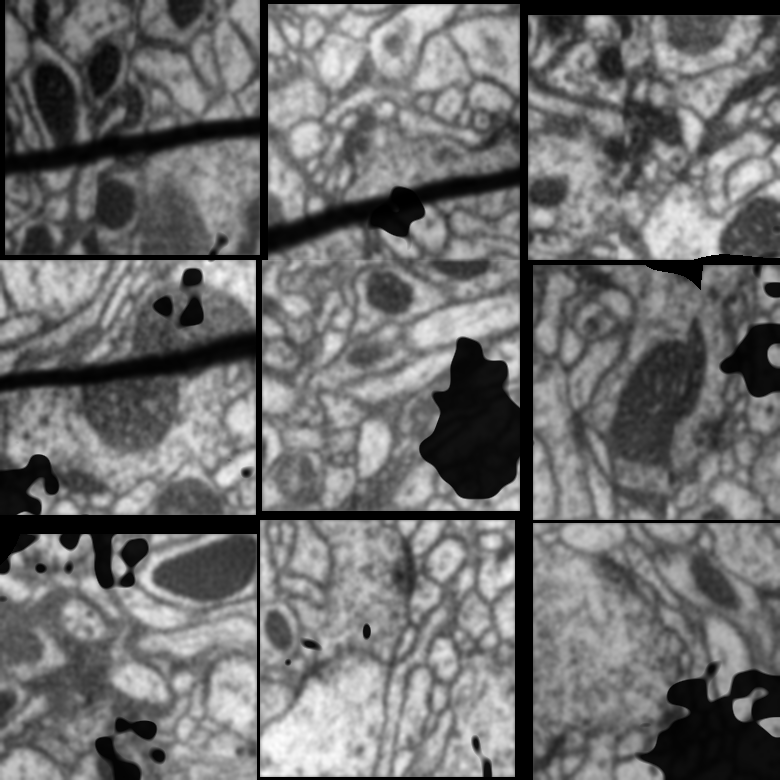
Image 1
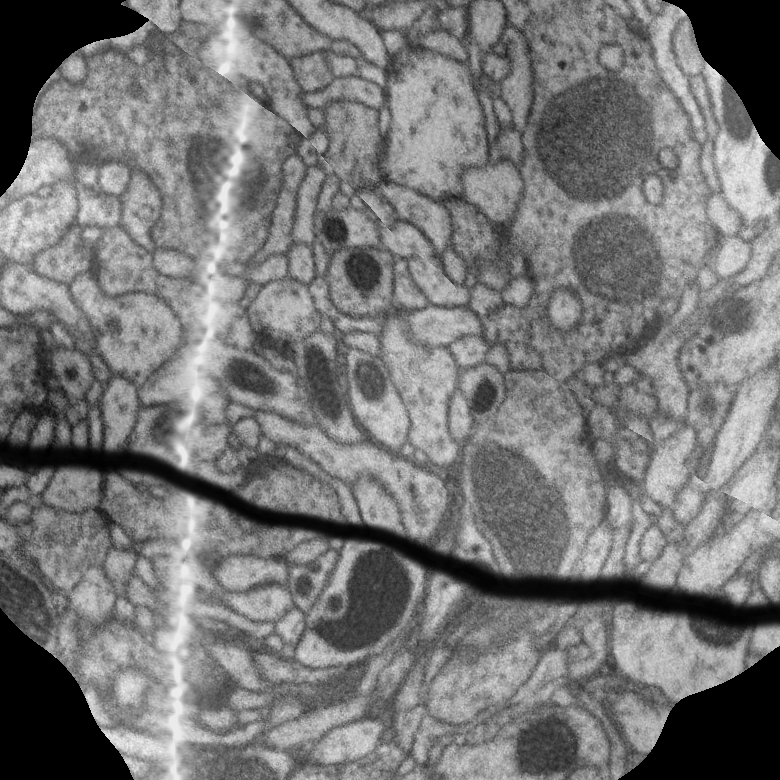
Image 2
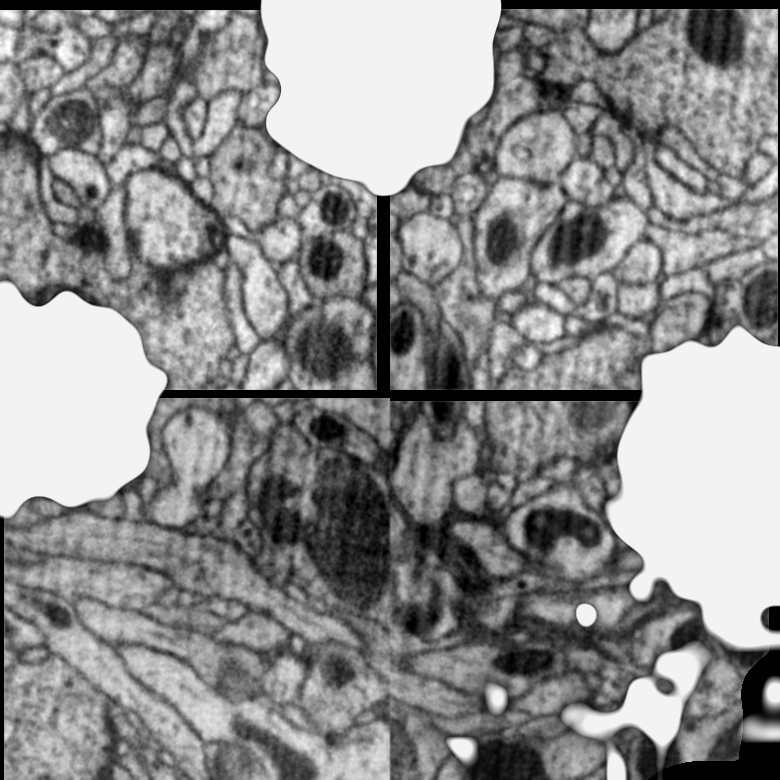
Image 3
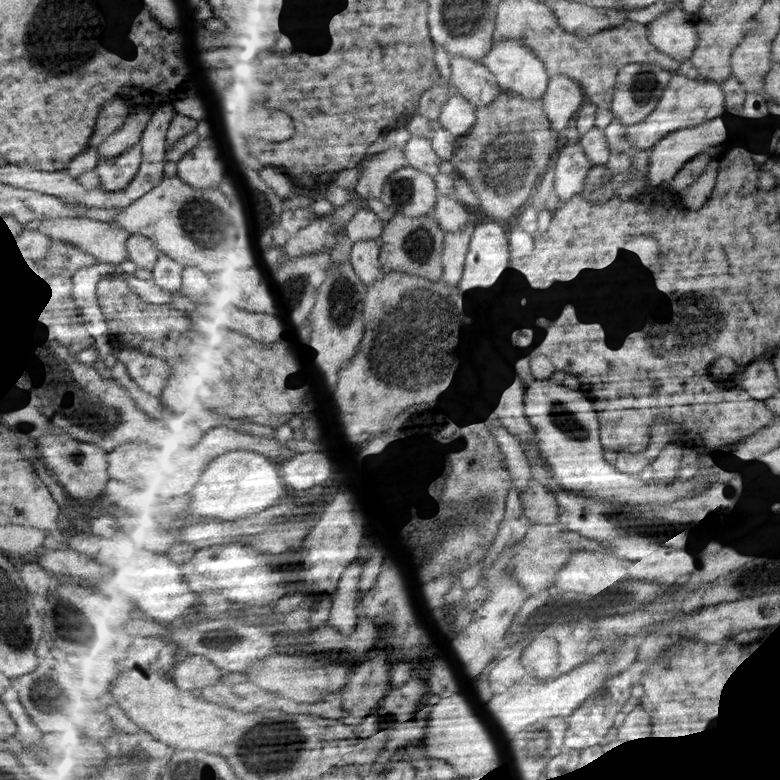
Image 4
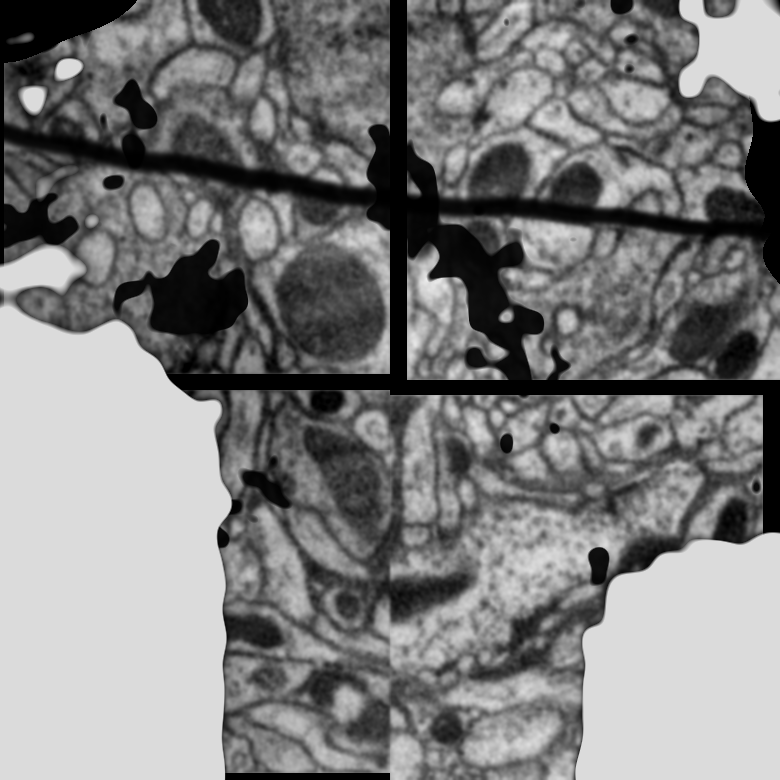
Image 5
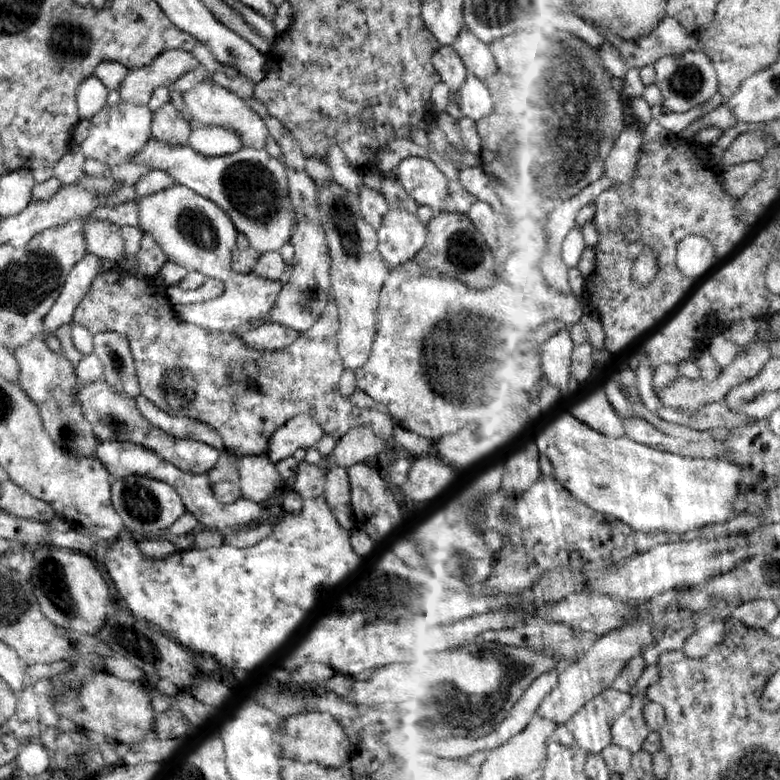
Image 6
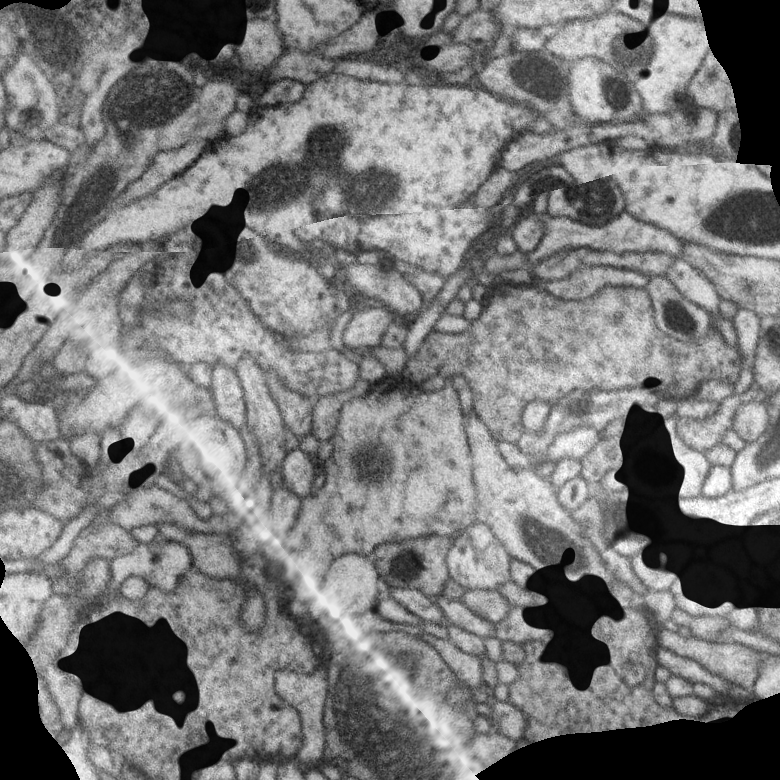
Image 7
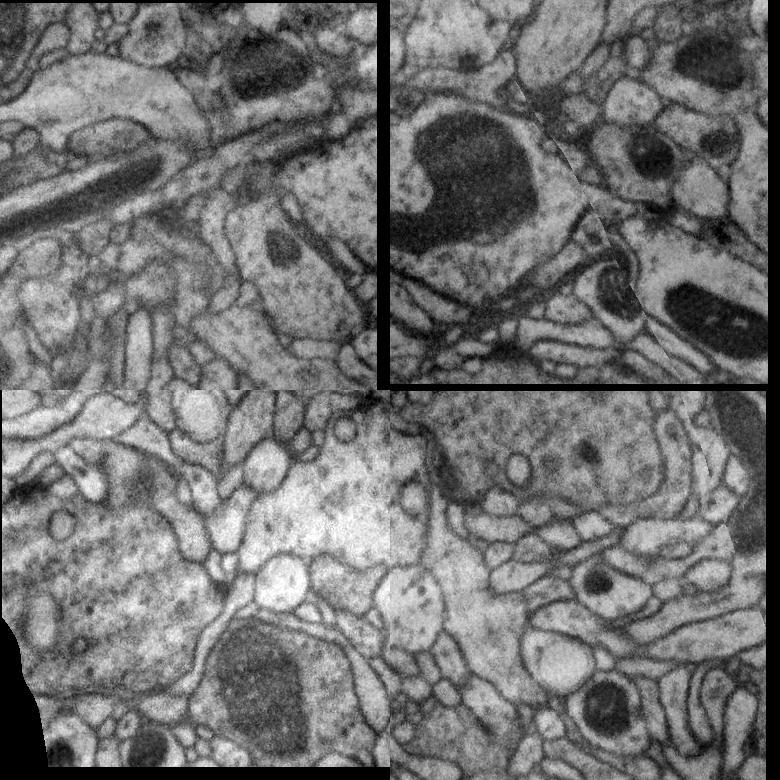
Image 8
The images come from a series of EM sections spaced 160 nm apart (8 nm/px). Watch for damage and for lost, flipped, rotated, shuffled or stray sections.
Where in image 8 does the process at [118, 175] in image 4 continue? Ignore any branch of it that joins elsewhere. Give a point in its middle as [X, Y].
[672, 686]

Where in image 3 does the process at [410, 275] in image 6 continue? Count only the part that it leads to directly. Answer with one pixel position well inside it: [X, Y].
[329, 347]

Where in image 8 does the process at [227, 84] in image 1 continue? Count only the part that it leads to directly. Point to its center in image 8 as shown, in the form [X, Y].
[280, 583]

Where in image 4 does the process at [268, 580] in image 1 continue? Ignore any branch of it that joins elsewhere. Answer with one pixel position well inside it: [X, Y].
[594, 62]

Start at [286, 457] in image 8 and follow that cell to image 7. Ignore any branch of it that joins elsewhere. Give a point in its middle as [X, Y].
[298, 472]

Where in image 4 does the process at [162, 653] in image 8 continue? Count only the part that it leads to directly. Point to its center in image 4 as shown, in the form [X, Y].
[640, 342]

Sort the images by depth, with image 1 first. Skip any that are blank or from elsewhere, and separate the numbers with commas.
1, 2, 3, 4, 5, 6, 7, 8

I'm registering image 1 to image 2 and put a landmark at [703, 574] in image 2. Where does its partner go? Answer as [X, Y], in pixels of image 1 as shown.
[280, 390]

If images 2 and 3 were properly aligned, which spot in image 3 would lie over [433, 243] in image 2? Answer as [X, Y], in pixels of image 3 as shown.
[246, 325]

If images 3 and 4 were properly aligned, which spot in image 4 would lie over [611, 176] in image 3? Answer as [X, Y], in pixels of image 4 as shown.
[179, 175]

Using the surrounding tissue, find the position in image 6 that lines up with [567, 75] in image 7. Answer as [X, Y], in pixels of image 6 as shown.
[84, 606]

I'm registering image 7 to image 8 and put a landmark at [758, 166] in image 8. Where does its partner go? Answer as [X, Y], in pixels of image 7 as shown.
[662, 63]

